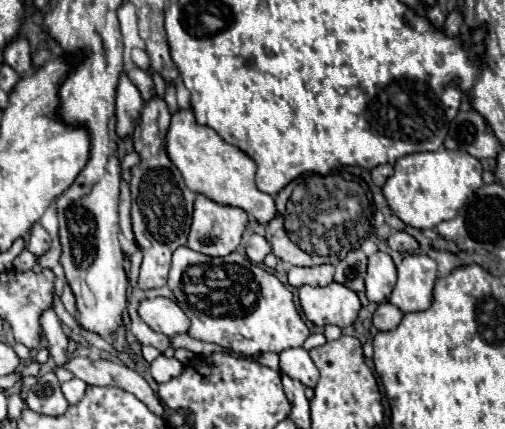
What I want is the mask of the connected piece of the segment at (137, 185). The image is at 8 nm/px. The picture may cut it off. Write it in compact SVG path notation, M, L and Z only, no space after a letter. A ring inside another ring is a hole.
M153 95L145 101L141 109L141 119L133 131L133 147L139 155L139 165L131 169L131 219L133 219L133 233L135 241L143 253L141 273L139 273L139 287L153 289L163 287L167 283L167 275L171 269L171 255L177 247L187 245L187 235L191 227L191 213L195 203L195 193L187 189L181 173L177 167L171 165L167 151L165 151L165 133L171 121L169 107L165 99Z

